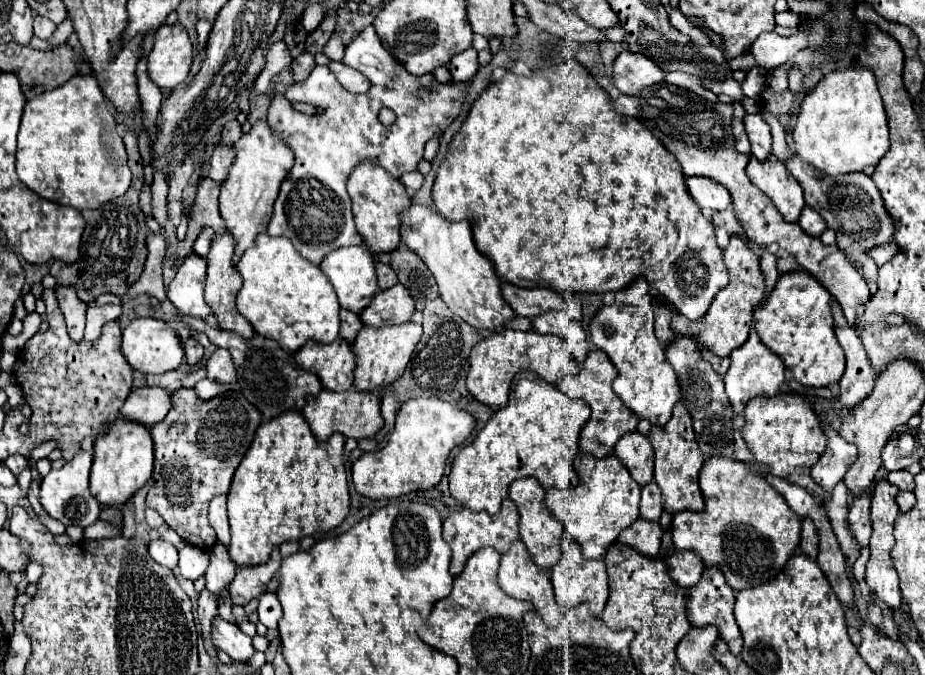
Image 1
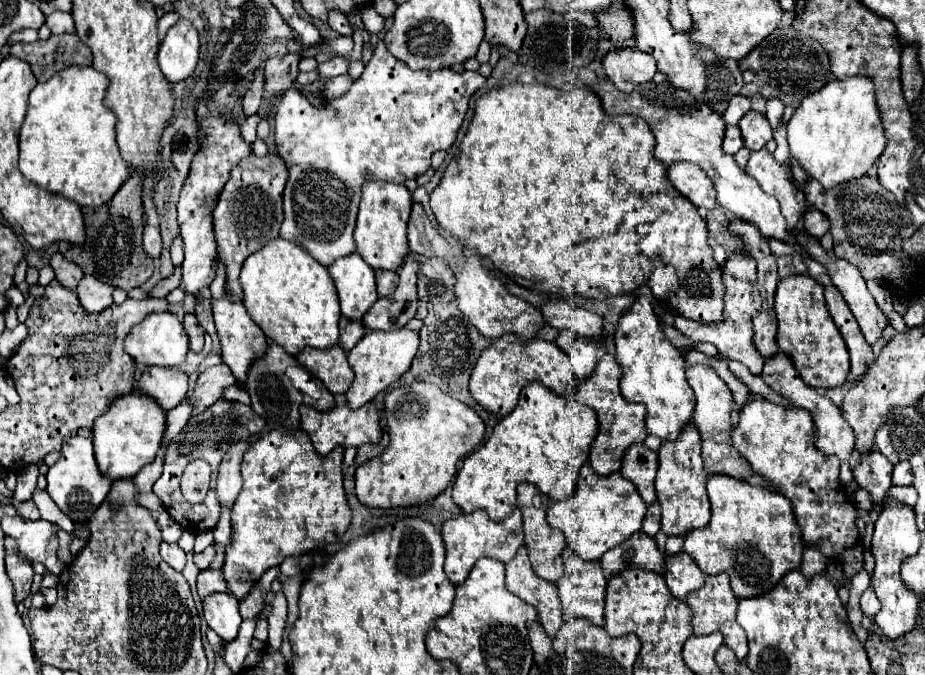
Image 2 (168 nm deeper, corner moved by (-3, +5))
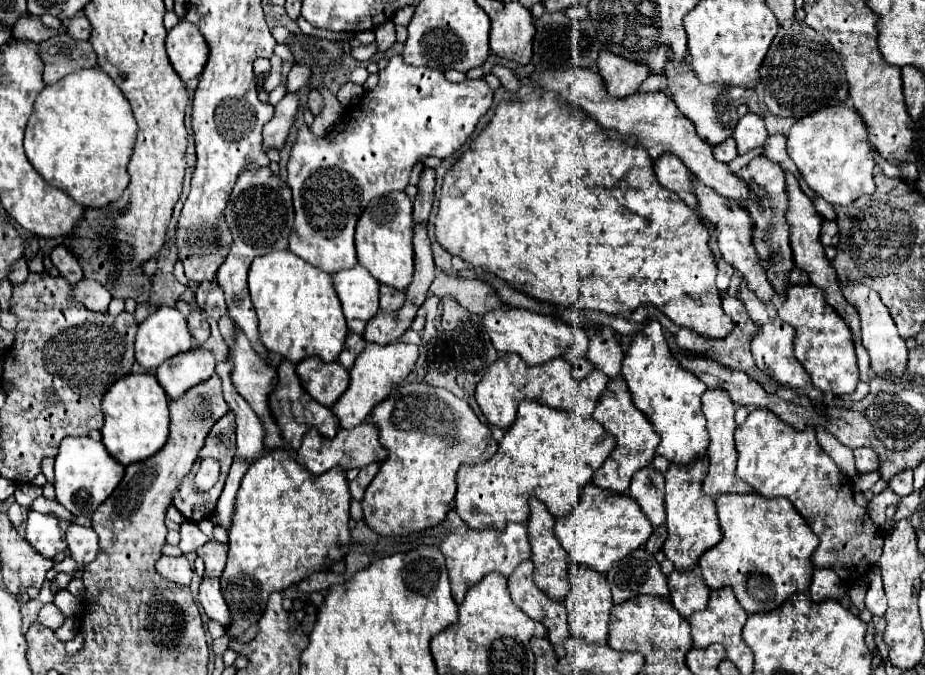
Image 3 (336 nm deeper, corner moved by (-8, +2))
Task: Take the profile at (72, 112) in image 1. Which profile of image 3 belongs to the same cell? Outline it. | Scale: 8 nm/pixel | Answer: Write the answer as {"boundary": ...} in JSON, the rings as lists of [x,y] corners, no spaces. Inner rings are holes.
{"boundary":[[[99,67],[79,69],[63,77],[61,81],[47,85],[35,99],[33,113],[27,123],[23,146],[27,159],[35,171],[53,187],[65,191],[73,201],[83,207],[105,207],[121,197],[129,183],[127,163],[133,151],[137,123],[133,119],[129,101],[121,89]]]}

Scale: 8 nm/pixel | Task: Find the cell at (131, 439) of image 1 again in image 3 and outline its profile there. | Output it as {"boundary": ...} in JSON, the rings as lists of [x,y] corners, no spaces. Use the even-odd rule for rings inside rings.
{"boundary":[[[151,373],[125,375],[103,397],[105,425],[101,429],[103,445],[115,461],[129,467],[129,463],[153,457],[167,443],[169,437],[169,399]]]}

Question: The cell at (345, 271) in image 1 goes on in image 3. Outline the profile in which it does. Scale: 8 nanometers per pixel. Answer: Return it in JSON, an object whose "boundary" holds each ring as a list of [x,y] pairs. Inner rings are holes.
{"boundary":[[[355,265],[335,273],[333,283],[343,305],[347,327],[361,335],[367,321],[379,311],[379,281],[365,267]]]}

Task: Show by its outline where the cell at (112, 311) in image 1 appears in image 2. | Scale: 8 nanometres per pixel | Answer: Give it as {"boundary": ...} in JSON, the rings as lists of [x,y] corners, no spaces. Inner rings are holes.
{"boundary":[[[86,274],[78,282],[78,298],[88,312],[102,312],[112,304],[112,286]]]}

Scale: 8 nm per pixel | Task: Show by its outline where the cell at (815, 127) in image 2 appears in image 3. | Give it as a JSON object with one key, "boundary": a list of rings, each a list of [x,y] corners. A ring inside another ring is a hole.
{"boundary":[[[841,103],[797,119],[787,137],[787,153],[817,195],[831,205],[851,205],[857,197],[871,195],[875,191],[875,157],[867,137],[869,129],[865,127],[861,115]]]}

